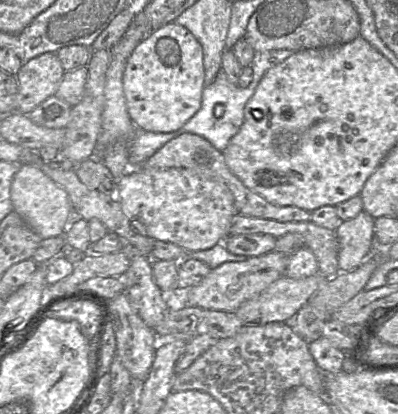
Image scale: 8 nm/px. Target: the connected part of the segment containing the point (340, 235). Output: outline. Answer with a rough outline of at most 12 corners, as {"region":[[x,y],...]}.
{"region":[[361,211],[340,221],[339,272],[374,252],[374,218]]}

